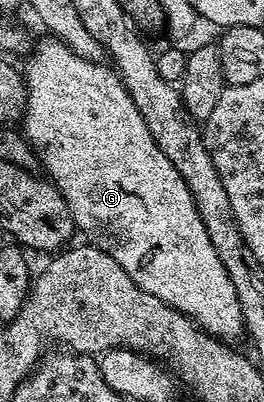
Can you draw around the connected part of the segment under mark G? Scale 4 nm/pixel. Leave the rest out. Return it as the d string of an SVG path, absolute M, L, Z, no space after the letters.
M54 38L46 39L37 41L35 49L33 49L33 44L30 51L26 53L26 56L28 55L27 65L22 65L21 68L23 85L27 94L21 131L27 137L27 141L31 143L31 148L35 151L36 156L39 157L42 171L46 173L52 184L59 187L59 192L69 206L76 229L80 233L84 232L87 235L84 237L95 247L100 248L105 254L109 254L113 258L113 262L117 262L117 266L121 266L121 270L125 270L125 274L129 274L129 278L133 278L133 282L137 282L137 286L141 290L161 298L161 302L165 302L171 308L176 308L178 312L183 312L210 336L217 336L224 342L234 341L234 336L242 337L245 325L241 314L241 302L237 298L237 290L233 290L233 282L229 282L229 274L225 270L225 266L221 266L221 258L217 258L217 250L213 250L213 242L209 242L209 234L205 231L205 222L201 222L201 214L197 214L193 194L189 194L189 186L185 186L185 178L181 178L177 166L173 166L173 162L169 162L169 158L165 158L165 154L161 154L153 134L149 134L149 126L145 126L145 118L141 118L137 106L133 106L133 98L129 98L122 80L119 79L118 72L112 70L106 63L79 57L73 49L68 48L64 41Z

